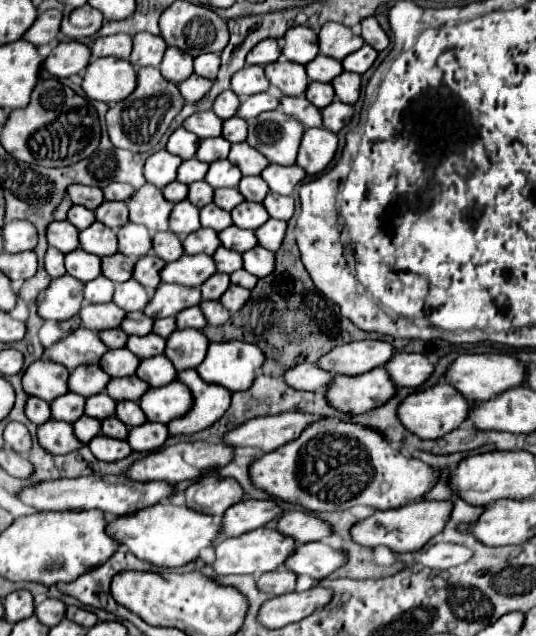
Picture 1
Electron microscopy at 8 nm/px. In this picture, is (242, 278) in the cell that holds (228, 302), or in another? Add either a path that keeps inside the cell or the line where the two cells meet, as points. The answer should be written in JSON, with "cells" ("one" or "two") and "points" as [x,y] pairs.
{"cells":"two","points":[[231,284],[242,286],[242,288],[247,288],[251,291]]}

